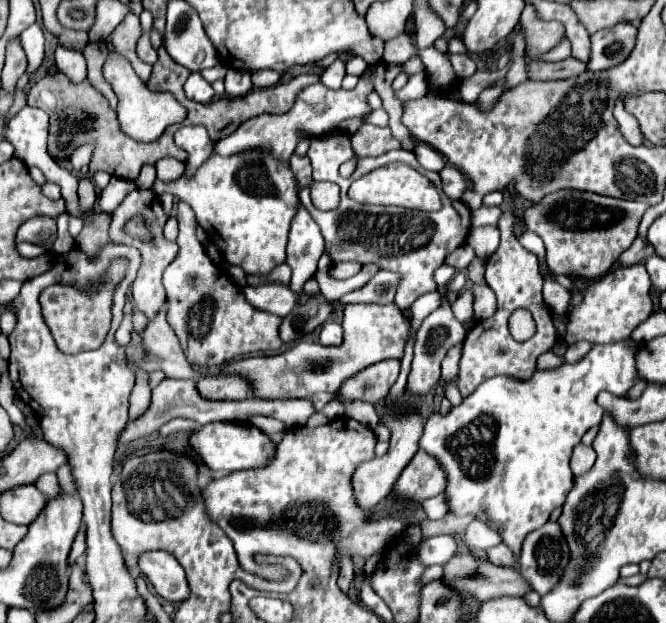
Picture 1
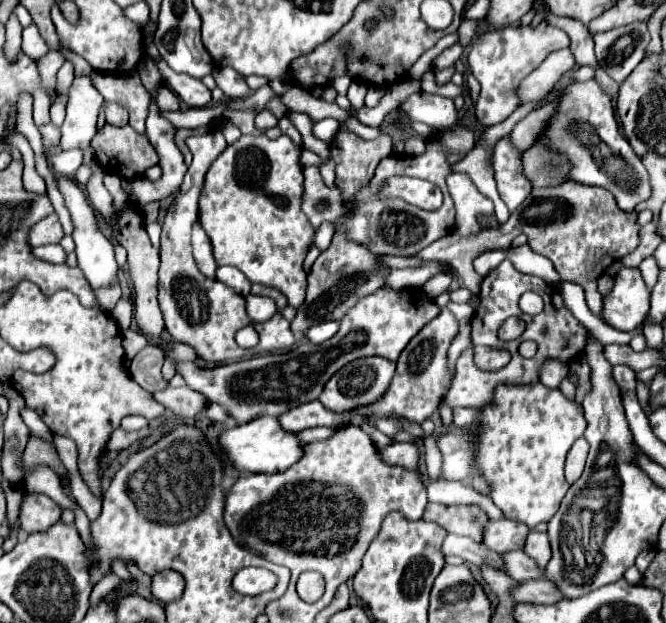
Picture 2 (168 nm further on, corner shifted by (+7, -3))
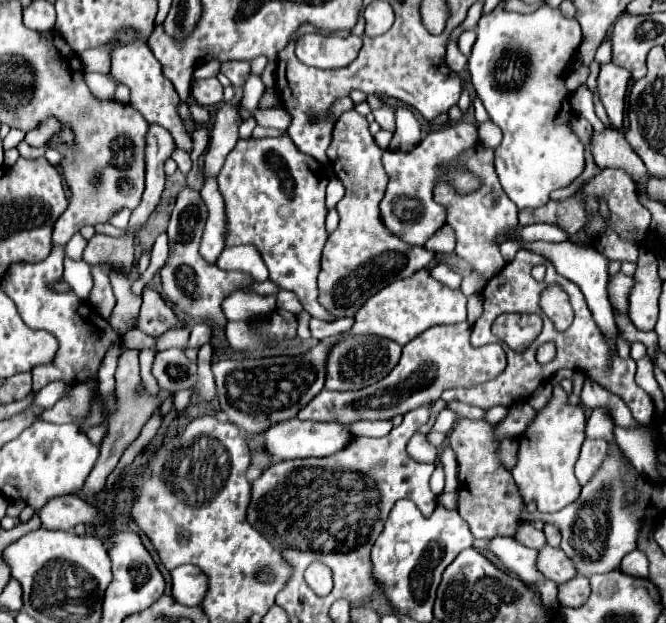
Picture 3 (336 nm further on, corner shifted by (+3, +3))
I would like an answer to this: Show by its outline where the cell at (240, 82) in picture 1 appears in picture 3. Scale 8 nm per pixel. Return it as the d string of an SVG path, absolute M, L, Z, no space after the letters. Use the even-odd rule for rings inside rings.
M237 60L237 62L223 62L221 64L221 72L231 80L231 84L235 88L243 86L249 72L251 72L251 64L245 62L245 60Z

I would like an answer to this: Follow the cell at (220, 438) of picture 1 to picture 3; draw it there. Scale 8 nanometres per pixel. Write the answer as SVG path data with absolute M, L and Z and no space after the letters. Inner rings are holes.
M291 418L287 422L275 424L271 426L265 434L263 434L265 442L267 442L267 450L273 456L281 456L283 460L287 458L323 458L323 456L331 456L343 448L347 448L353 440L353 434L349 432L347 426L337 424L337 422L303 422L299 418Z

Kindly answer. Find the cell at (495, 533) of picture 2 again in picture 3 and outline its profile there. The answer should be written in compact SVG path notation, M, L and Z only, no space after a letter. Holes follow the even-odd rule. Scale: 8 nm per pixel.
M525 522L525 524L519 528L519 532L515 534L515 538L517 538L521 544L529 546L529 548L537 548L537 550L539 550L539 548L547 546L545 534L543 534L541 530L535 530L531 522Z

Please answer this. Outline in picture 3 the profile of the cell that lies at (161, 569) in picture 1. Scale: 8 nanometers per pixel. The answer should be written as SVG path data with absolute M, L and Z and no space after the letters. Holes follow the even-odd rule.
M185 564L171 570L171 576L173 576L173 598L179 604L199 606L209 588L209 578L205 576L205 572L201 572L201 568L193 564Z

